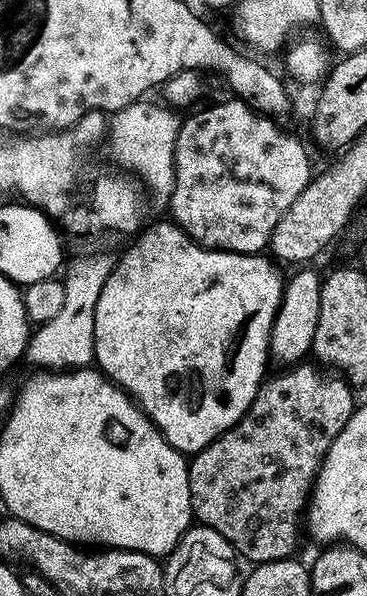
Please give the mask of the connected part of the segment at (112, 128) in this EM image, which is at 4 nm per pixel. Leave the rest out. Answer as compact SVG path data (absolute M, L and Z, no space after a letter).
M149 101L132 103L129 107L123 108L122 111L116 112L112 116L107 127L107 147L109 143L109 151L113 154L114 161L119 166L126 167L130 171L126 171L130 176L136 177L142 184L145 182L149 186L150 193L161 202L161 205L165 205L168 204L169 195L175 185L175 145L177 144L177 134L181 129L182 120L177 119L178 112L168 106L158 105L159 107L156 107L153 103L145 102Z

